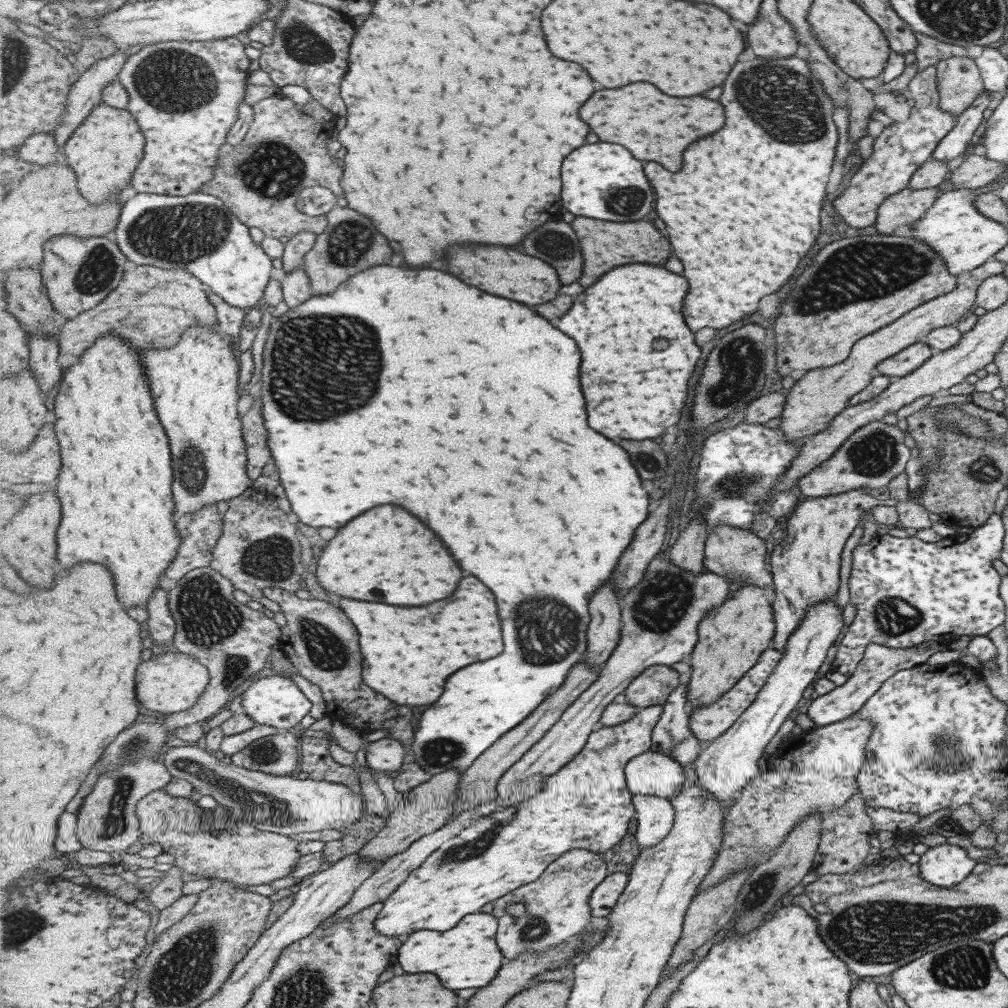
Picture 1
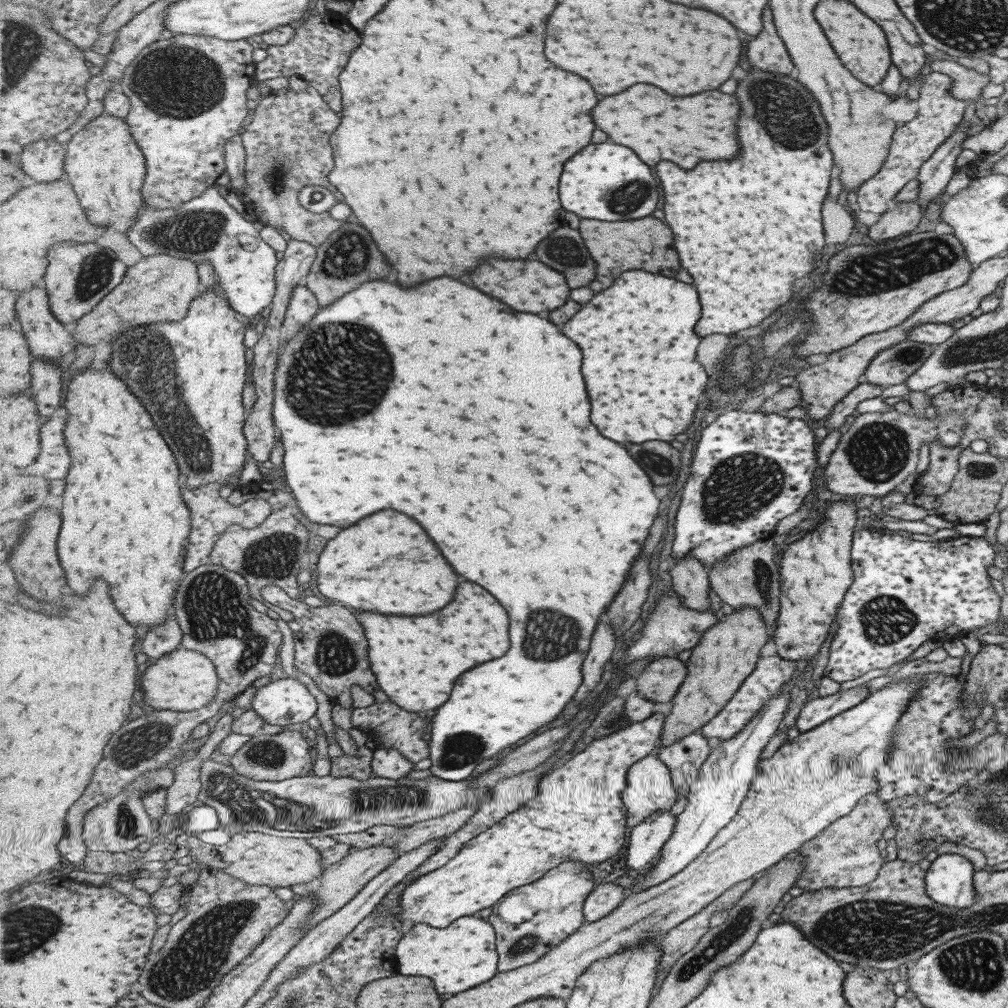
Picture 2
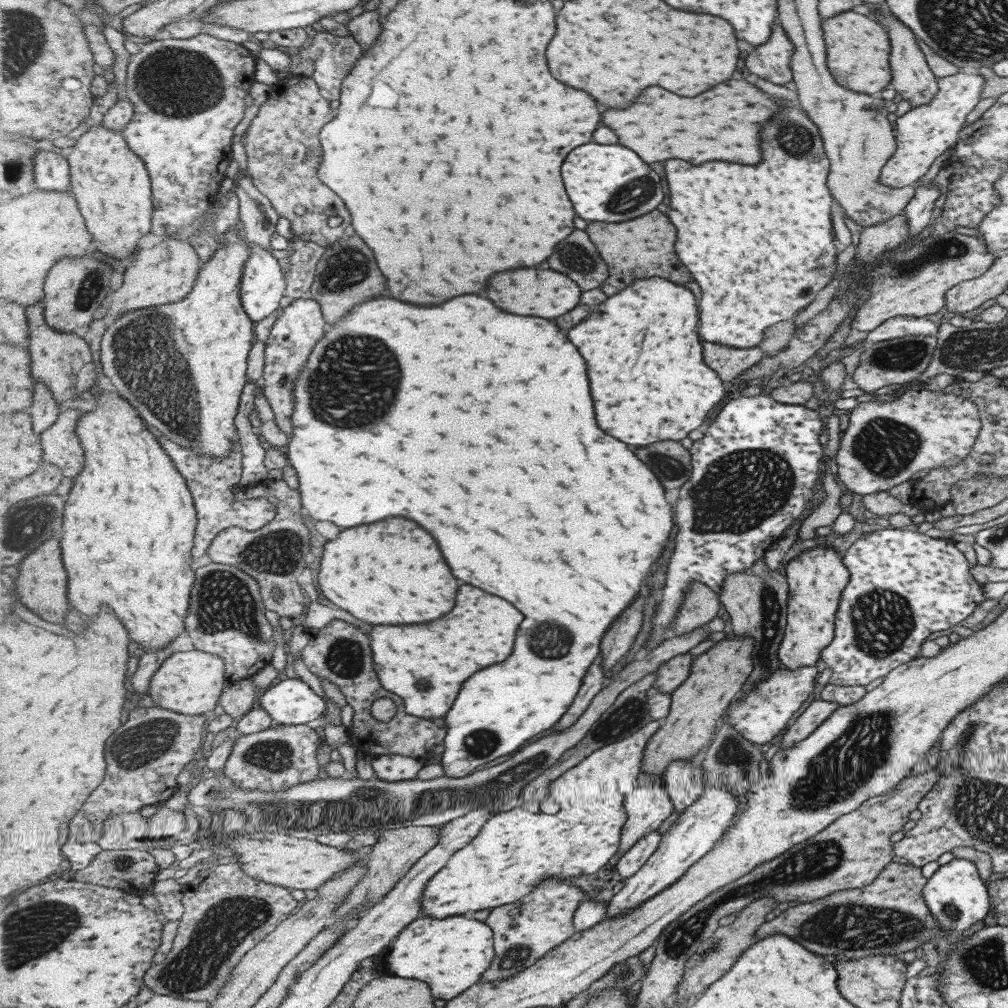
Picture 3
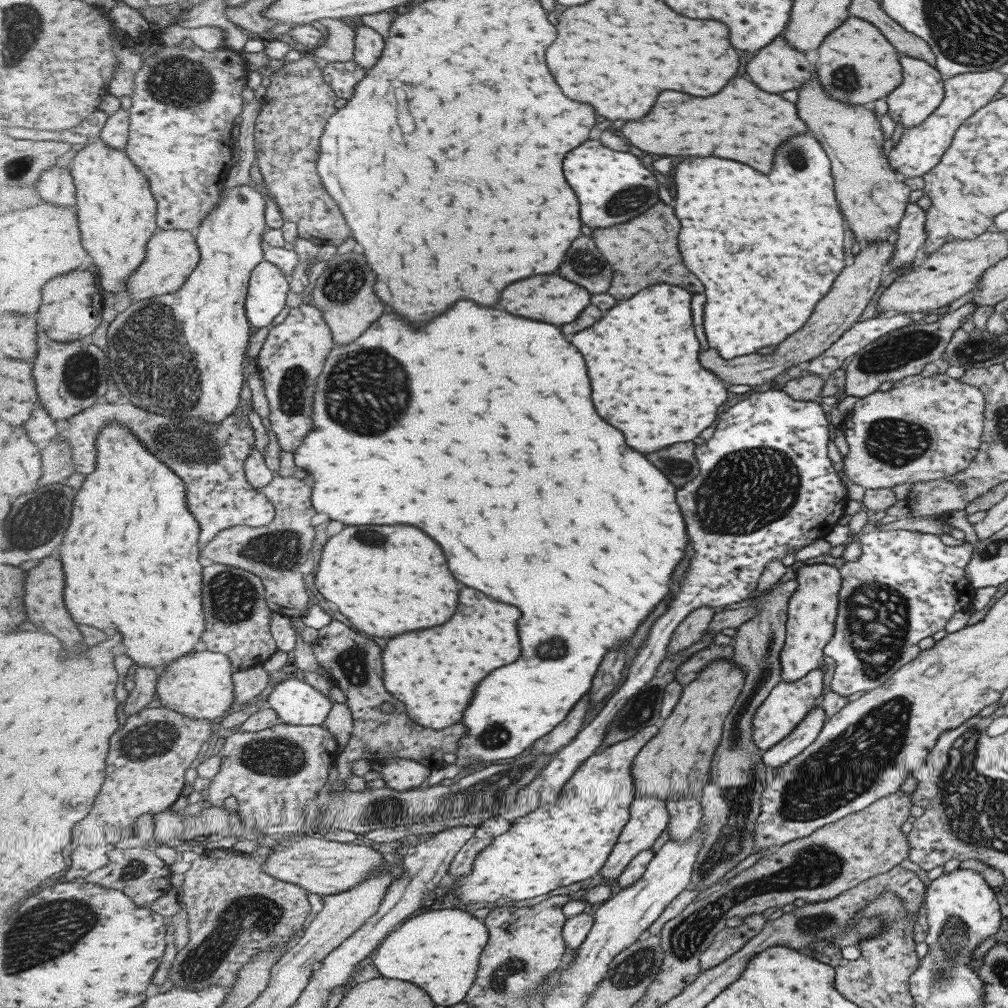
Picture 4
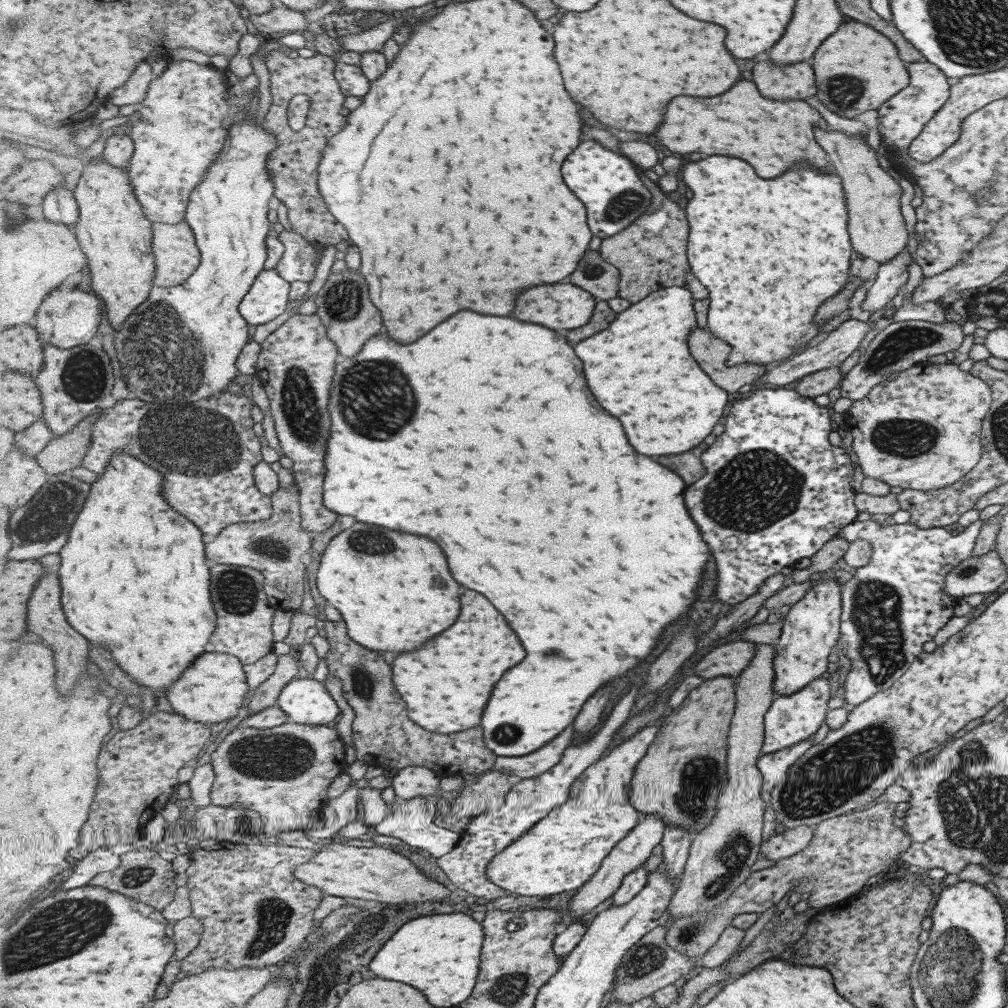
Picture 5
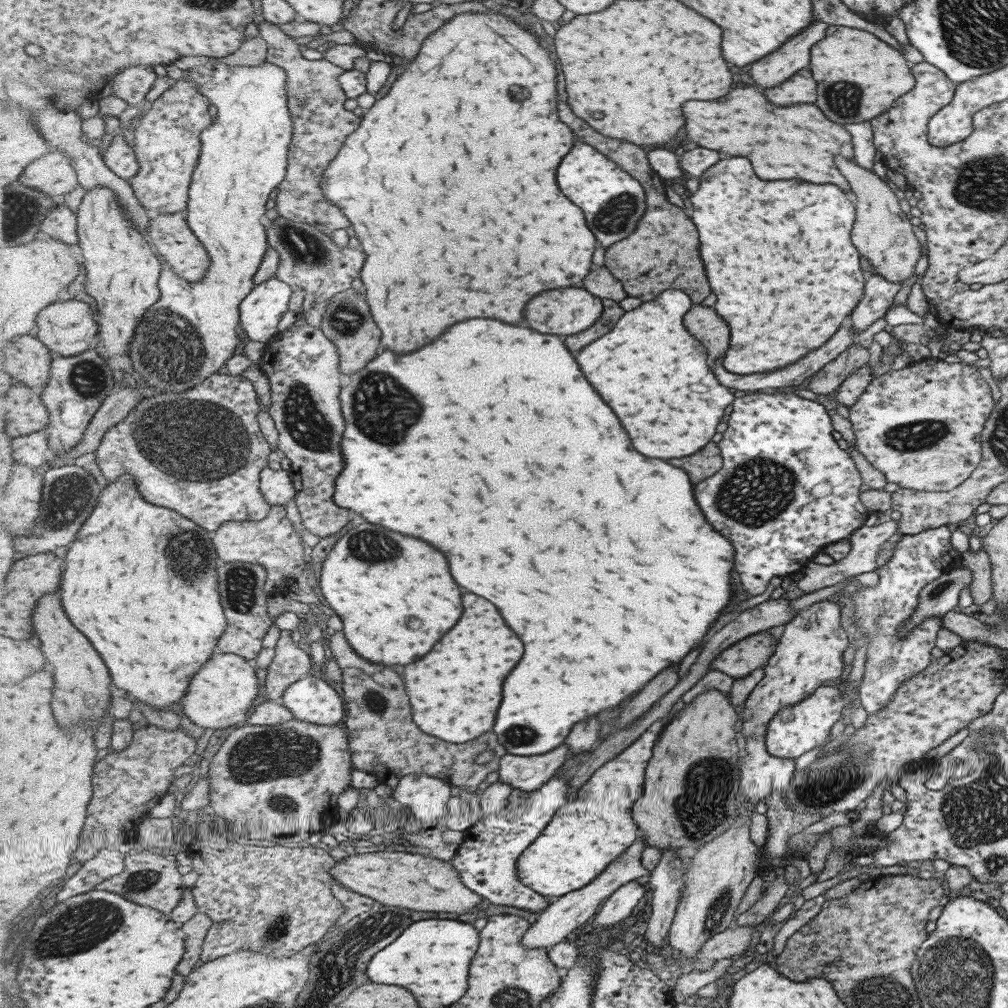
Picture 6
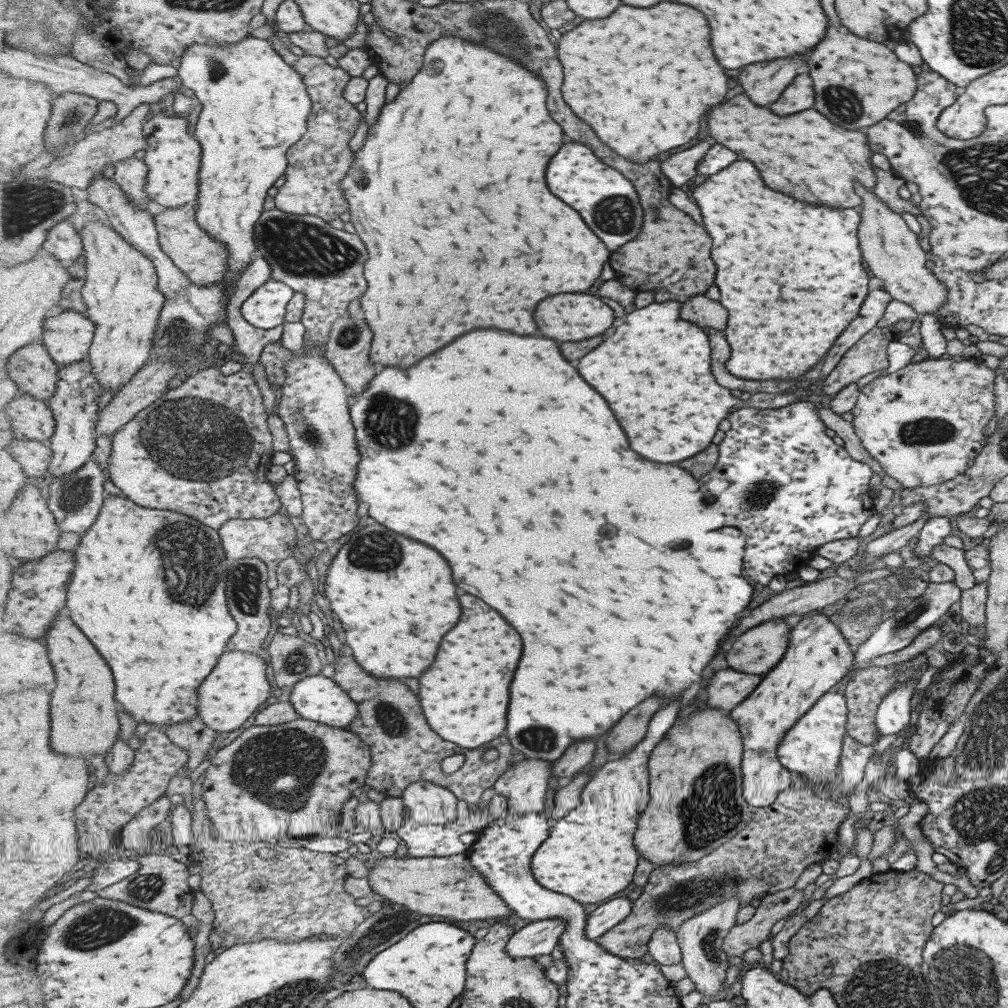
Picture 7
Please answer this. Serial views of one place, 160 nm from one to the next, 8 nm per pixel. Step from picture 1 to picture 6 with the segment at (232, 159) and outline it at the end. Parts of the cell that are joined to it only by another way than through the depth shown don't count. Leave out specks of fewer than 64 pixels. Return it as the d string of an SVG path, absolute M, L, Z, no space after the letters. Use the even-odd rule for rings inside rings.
M265 18L259 23L259 35L268 42L268 61L286 70L286 91L294 120L288 171L286 179L278 186L275 209L279 216L311 224L325 234L349 228L351 222L339 207L327 200L321 185L326 168L345 146L348 136L357 131L362 123L361 116L345 108L348 96L339 79L346 70L325 58L307 60L299 48L300 44Z

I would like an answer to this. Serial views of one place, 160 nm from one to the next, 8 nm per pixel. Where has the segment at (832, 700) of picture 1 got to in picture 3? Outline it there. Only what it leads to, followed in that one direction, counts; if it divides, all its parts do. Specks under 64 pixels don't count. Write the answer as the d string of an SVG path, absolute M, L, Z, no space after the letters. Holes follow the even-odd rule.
M821 699L811 701L793 724L788 725L780 736L781 745L778 749L786 749L809 736L839 705Z

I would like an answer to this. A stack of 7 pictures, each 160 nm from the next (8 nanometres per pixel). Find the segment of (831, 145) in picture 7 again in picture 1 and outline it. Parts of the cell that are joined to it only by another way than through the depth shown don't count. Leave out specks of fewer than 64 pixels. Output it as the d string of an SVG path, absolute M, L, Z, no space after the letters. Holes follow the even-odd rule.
M647 82L595 92L595 96L583 104L581 116L603 142L623 144L625 148L631 148L639 160L655 160L671 172L683 168L683 152L689 144L697 138L711 136L725 126L725 108L721 102L703 96L673 98Z

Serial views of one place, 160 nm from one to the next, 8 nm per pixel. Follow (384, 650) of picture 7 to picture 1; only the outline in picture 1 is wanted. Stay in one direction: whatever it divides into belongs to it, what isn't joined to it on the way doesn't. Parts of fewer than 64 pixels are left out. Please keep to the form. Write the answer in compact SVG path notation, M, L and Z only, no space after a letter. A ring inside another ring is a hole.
M393 504L373 508L343 526L323 552L316 574L324 590L395 606L427 606L449 598L463 580L459 562L437 534L417 516Z

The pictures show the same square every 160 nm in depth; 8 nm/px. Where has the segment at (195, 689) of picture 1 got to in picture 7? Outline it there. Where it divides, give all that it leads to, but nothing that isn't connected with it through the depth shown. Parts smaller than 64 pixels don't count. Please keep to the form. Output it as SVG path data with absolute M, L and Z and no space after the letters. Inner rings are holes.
M227 650L227 654L223 654L222 658L219 659L215 672L212 672L211 676L207 676L207 682L203 684L203 688L199 688L198 717L209 728L216 730L218 733L233 732L233 730L241 728L261 708L261 704L269 696L271 696L271 682L267 678L265 660L260 658L257 653Z

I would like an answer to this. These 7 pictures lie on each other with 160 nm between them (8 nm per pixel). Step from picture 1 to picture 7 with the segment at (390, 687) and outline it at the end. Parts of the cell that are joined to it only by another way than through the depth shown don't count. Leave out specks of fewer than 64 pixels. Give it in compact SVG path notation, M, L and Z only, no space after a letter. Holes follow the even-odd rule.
M471 594L461 596L463 600L463 620L447 634L443 648L435 664L419 678L419 698L429 726L445 740L455 742L466 749L485 748L483 744L499 738L507 728L507 710L509 710L509 686L513 682L515 670L521 662L523 640L521 634L489 604Z

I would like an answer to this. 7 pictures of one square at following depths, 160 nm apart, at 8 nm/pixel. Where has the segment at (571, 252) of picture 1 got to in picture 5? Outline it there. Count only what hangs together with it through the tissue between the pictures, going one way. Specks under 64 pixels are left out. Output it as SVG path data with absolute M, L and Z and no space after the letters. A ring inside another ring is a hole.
M595 250L587 252L583 264L579 264L579 270L575 270L575 276L571 278L573 284L587 288L599 300L615 298L620 290L620 280L619 268L610 262L605 262Z

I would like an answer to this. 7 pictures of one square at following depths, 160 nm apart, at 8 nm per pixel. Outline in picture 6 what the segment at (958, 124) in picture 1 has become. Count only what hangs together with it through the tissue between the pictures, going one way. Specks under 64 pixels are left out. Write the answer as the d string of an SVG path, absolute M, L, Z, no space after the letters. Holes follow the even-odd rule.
M877 273L865 281L863 294L851 312L851 328L855 334L884 316L899 288L899 283L892 283Z

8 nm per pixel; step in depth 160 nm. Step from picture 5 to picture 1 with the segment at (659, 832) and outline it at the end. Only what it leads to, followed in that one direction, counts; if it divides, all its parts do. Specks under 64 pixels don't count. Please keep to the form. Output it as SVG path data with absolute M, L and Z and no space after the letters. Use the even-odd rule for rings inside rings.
M651 748L627 763L626 779L633 796L653 795L671 800L682 791L685 772L679 759Z

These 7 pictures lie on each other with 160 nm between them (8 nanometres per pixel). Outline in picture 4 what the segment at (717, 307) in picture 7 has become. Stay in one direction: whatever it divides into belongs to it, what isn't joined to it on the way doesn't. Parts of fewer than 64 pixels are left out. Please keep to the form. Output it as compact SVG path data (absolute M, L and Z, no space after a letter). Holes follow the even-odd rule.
M895 238L884 241L871 241L862 245L852 258L852 265L844 266L839 278L833 282L831 290L819 300L819 308L815 308L815 316L806 320L805 326L799 328L793 336L789 336L783 344L777 344L773 354L748 354L727 360L721 358L719 350L711 348L703 352L703 364L713 372L719 372L723 380L731 385L746 385L748 387L761 385L771 381L779 373L787 371L791 366L804 365L831 347L837 339L857 320L873 292L881 282L881 268L892 257Z

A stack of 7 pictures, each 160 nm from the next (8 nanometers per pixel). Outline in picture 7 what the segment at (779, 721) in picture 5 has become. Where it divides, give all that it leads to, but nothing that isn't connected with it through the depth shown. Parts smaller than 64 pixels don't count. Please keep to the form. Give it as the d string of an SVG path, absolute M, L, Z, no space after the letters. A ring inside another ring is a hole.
M833 689L822 694L779 740L775 750L779 765L789 772L802 774L807 786L832 789L841 754L842 736L846 734L846 714L846 702L840 690Z

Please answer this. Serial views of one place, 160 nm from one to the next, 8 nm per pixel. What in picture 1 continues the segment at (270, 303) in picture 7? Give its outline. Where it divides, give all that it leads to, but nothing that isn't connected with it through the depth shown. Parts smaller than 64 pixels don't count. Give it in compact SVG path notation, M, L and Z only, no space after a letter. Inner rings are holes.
M203 192L191 193L187 196L167 196L155 193L137 193L135 198L131 198L125 208L123 208L123 220L119 222L119 228L117 228L117 244L123 248L123 252L127 252L127 258L135 264L150 264L151 266L158 266L159 268L168 268L169 270L179 270L180 268L186 268L191 274L200 278L207 286L208 290L218 294L225 302L228 302L231 306L244 308L245 310L255 308L257 306L263 306L263 296L265 296L265 288L271 280L271 274L273 274L273 258L271 258L261 243L257 244L253 242L251 234L249 234L249 225L243 224L243 221L221 200L218 196L213 194L205 194Z

